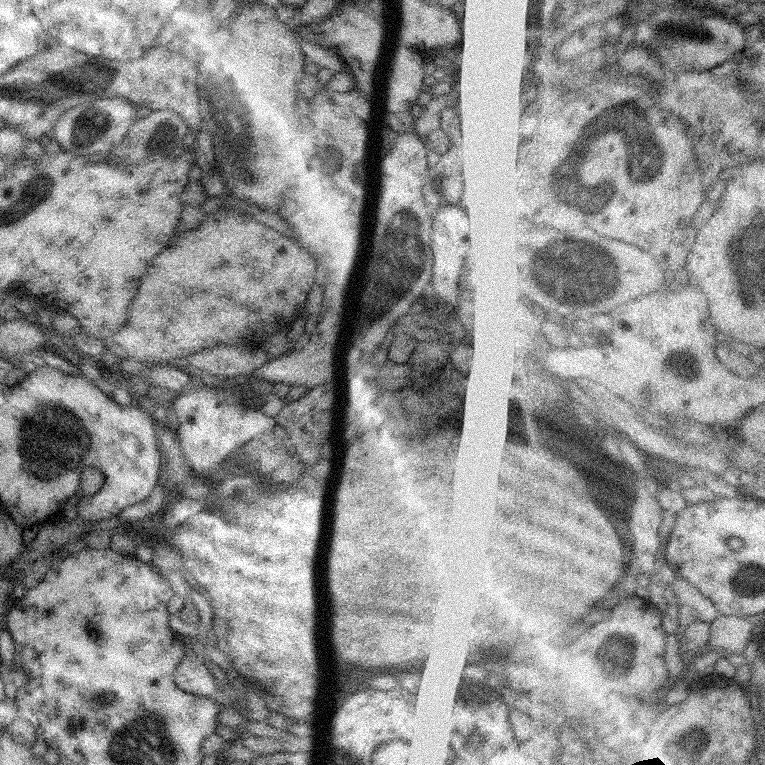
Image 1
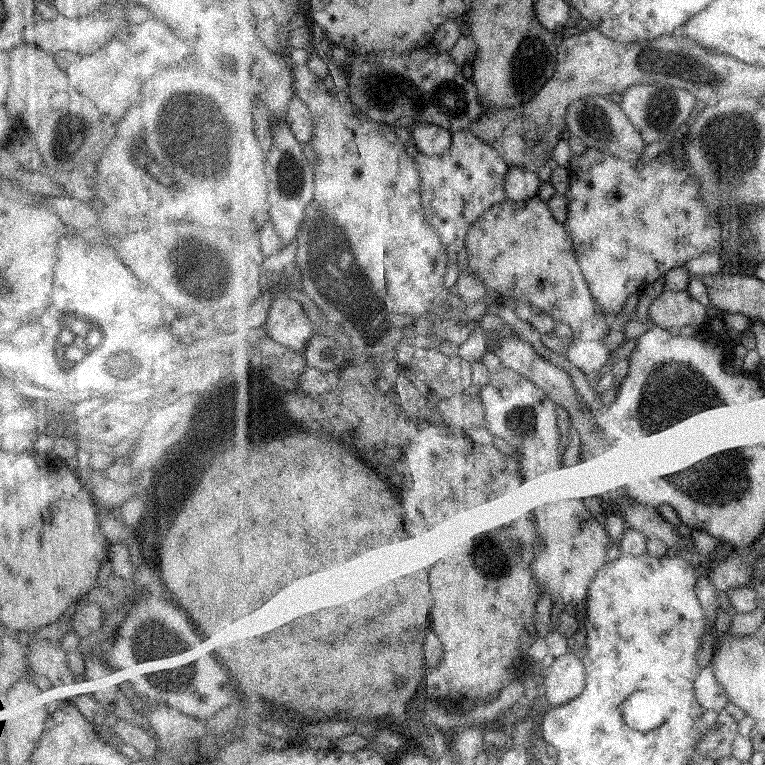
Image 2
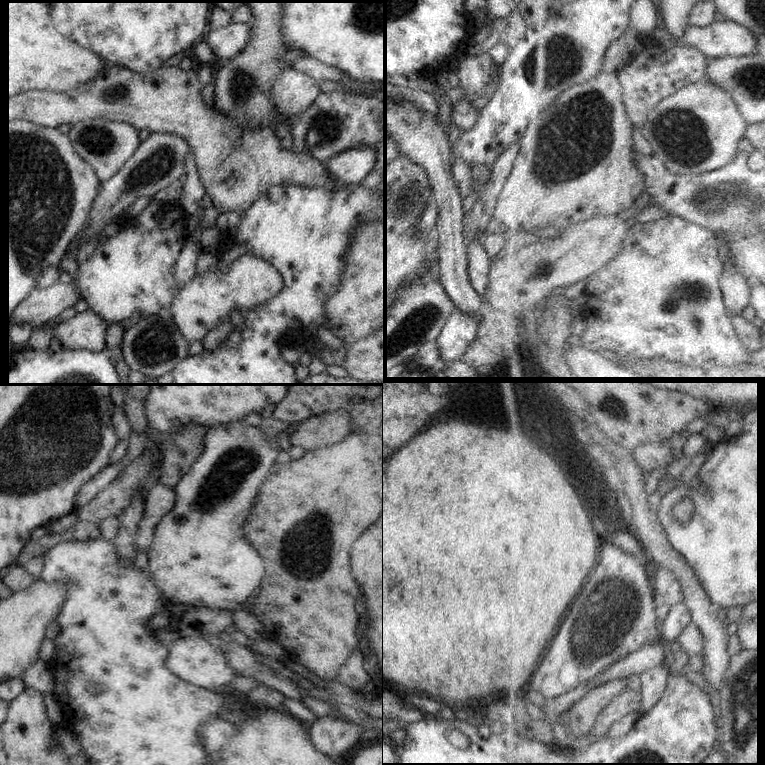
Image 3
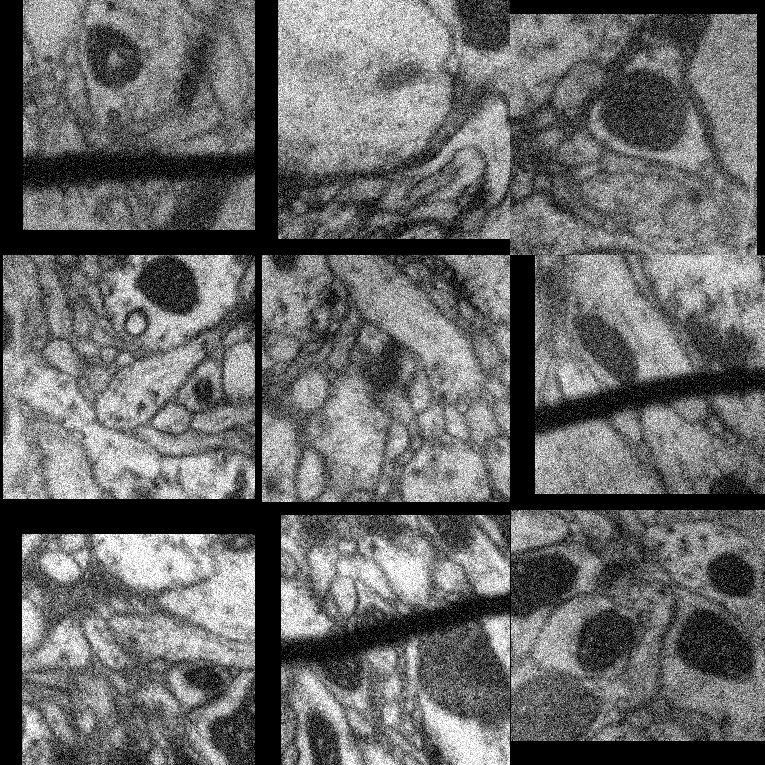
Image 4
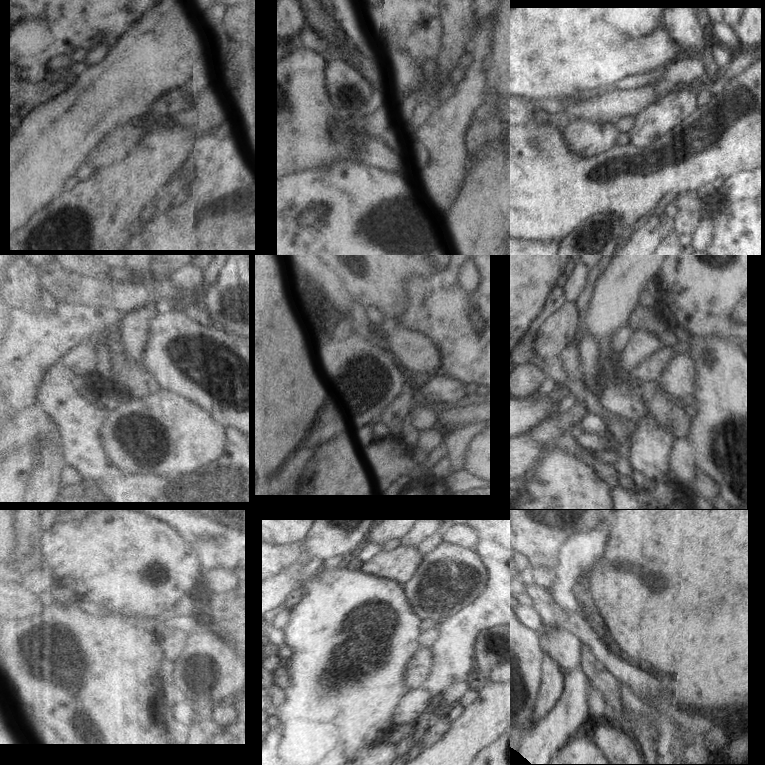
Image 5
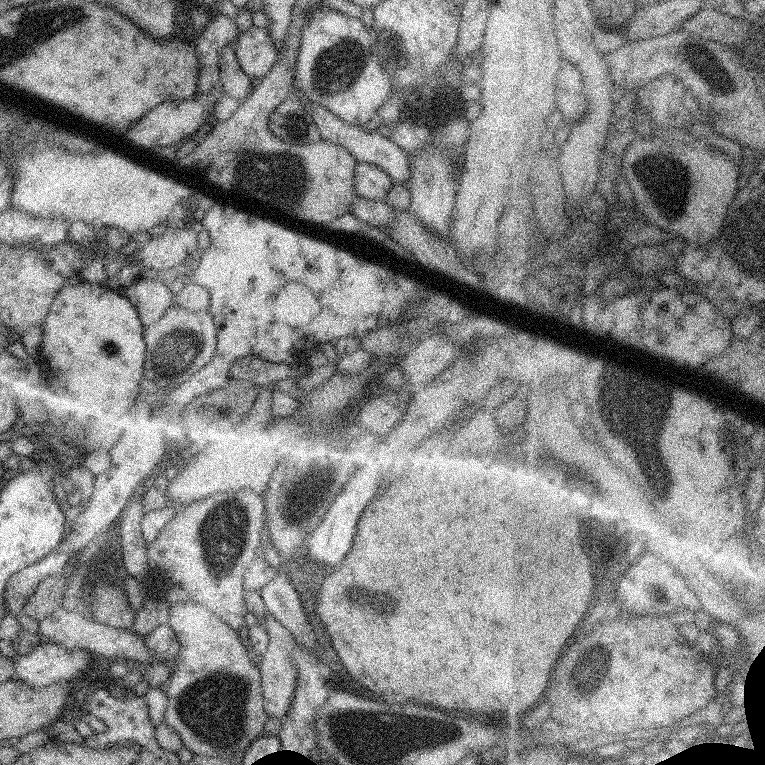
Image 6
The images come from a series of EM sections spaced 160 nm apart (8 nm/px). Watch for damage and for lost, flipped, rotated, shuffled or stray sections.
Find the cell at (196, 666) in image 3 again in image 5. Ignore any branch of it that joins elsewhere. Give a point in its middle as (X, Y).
(676, 379)

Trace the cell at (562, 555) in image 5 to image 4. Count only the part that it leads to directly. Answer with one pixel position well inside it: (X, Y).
(489, 129)

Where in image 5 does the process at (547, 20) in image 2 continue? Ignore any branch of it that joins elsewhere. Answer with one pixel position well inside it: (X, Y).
(753, 28)

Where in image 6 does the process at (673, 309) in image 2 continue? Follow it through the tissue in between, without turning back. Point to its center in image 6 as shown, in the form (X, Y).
(151, 298)

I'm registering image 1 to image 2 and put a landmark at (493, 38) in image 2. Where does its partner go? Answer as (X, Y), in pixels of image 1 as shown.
(267, 84)

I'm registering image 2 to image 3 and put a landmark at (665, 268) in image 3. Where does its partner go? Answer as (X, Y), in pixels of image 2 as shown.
(99, 292)

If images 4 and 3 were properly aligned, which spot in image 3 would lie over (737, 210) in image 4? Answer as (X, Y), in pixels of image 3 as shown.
(519, 731)

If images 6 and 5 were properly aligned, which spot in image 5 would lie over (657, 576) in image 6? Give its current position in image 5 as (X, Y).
(369, 363)

